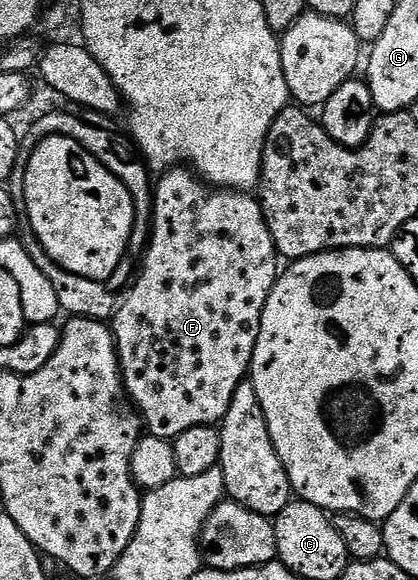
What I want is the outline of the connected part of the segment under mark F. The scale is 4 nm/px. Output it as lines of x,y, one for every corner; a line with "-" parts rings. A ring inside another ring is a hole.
172,168
160,178
163,179
160,182
158,179
153,186
155,212
151,219
151,241
142,255
143,267
140,268
131,291
116,305
109,329
115,335
115,351
119,354
119,374
123,377
123,389
130,405
137,411
146,433
152,438
173,440
181,436
181,432
189,432
189,428
222,423
235,389
248,377
259,321
269,300
269,292
281,273
281,258
276,251
275,241
271,239
267,221
263,219
263,210
250,193
212,188
187,168

